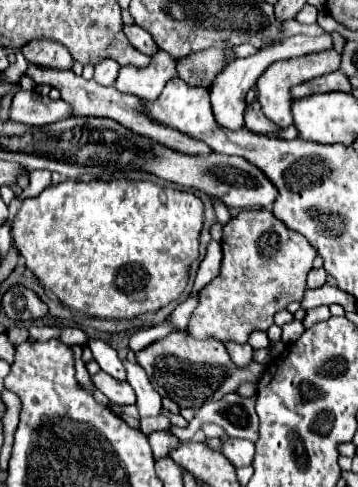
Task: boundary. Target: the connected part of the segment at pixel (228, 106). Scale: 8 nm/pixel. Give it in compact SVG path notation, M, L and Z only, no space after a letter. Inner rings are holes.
M325 33L321 37L305 37L305 35L297 35L297 37L289 37L285 41L277 41L273 45L267 45L265 49L259 49L255 55L245 57L245 59L235 59L231 63L227 63L217 77L213 79L209 91L211 91L211 105L213 105L213 113L217 117L217 123L221 123L227 129L241 129L243 127L243 113L245 113L245 95L251 87L255 87L259 75L273 63L279 59L291 59L291 57L299 57L299 55L307 55L307 53L317 53L317 51L325 51L333 47L331 35Z

